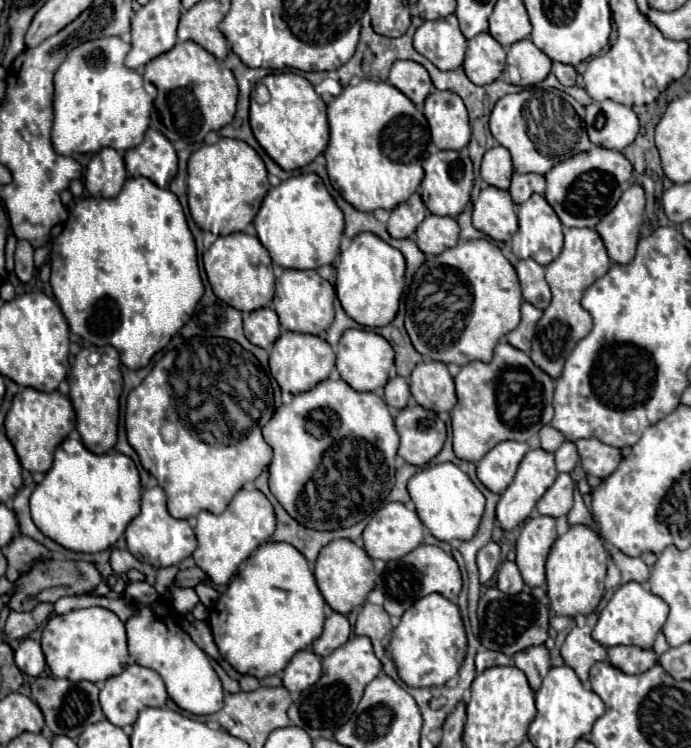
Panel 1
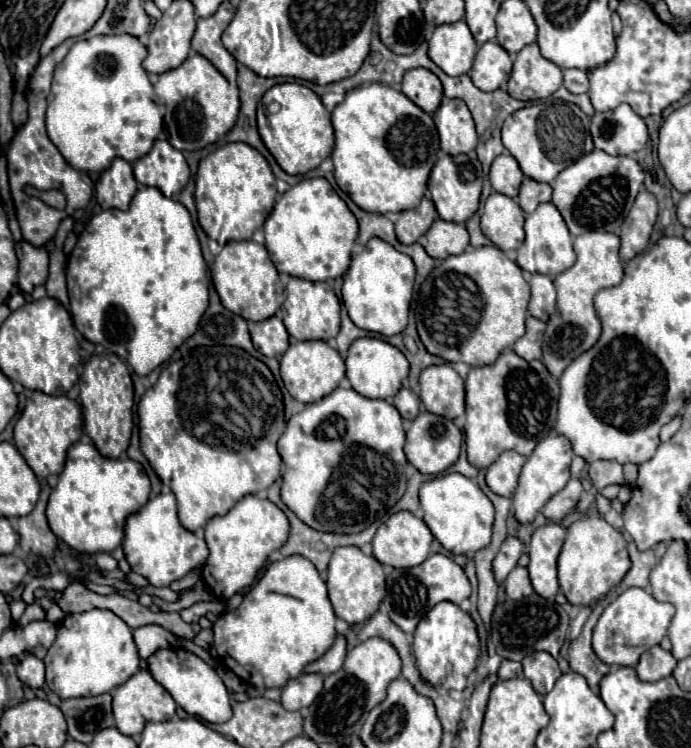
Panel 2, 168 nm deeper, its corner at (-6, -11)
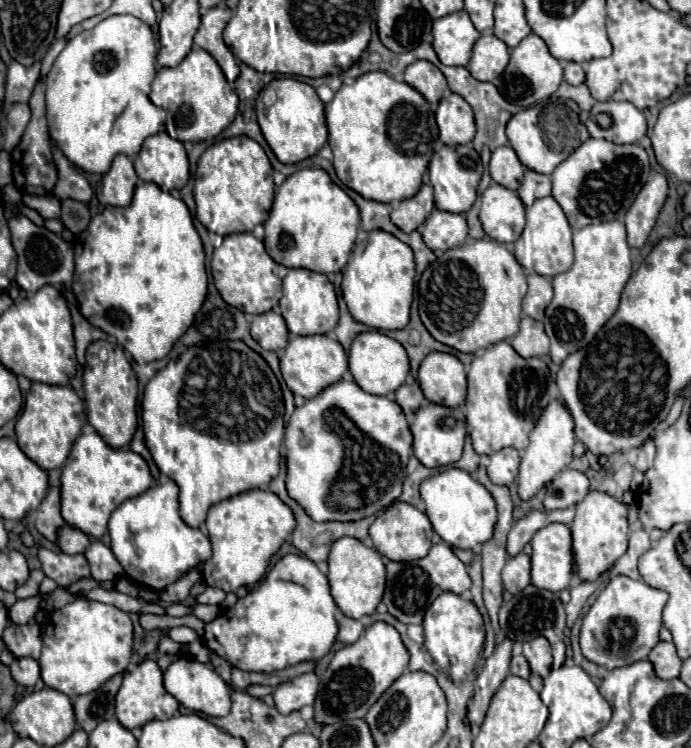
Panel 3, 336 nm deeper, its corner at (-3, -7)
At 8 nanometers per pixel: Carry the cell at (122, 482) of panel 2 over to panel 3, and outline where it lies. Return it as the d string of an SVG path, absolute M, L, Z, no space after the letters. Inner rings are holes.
M98 433L80 435L64 463L60 475L60 513L66 525L80 529L82 533L102 539L108 531L110 513L130 497L144 493L152 483L146 461L134 451L110 449Z

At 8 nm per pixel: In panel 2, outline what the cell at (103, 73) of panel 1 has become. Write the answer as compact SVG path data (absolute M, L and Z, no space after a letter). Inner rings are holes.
M95 35L85 41L77 41L67 57L55 69L51 93L47 97L49 107L45 115L45 125L49 139L57 145L61 155L79 171L105 171L115 157L135 161L143 157L157 135L163 131L166 108L153 101L153 85L143 69L143 59L147 57L145 45L129 35Z

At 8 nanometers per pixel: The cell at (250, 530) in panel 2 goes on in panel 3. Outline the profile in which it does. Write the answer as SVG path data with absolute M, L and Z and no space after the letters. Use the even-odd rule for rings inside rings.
M250 489L216 503L206 517L208 537L214 553L204 563L204 583L226 593L258 583L266 573L270 557L288 539L294 525L296 521L292 511L272 491Z

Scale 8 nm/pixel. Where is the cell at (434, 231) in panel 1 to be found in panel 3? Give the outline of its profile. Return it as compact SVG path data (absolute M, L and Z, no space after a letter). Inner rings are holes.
M434 209L418 231L432 251L448 251L464 243L468 235L468 225L464 215Z

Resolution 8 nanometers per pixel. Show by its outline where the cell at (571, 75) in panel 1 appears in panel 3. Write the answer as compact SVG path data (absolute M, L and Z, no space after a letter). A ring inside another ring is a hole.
M564 61L562 67L564 67L564 79L566 79L568 83L572 83L572 85L582 85L582 83L584 83L586 75L584 75L584 69L582 69L580 63Z

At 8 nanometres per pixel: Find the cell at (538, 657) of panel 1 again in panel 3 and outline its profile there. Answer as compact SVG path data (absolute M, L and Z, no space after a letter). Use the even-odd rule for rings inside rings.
M544 637L532 639L528 643L524 643L524 657L528 659L530 671L536 677L548 677L550 667L552 667L552 651L550 651L550 643Z

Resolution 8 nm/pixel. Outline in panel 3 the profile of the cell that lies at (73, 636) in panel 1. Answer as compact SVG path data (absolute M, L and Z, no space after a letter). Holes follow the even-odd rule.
M78 597L74 603L54 611L44 625L42 655L38 659L42 681L68 697L100 689L112 675L124 673L132 659L132 621L114 605Z

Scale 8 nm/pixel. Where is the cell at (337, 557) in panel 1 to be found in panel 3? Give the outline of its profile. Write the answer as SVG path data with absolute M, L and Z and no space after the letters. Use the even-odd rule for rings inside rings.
M342 537L332 545L328 565L330 565L330 571L328 571L330 593L332 593L338 609L350 619L360 619L364 615L372 615L384 595L386 569L382 563L382 555L378 551L366 547L362 541L354 539L354 537Z

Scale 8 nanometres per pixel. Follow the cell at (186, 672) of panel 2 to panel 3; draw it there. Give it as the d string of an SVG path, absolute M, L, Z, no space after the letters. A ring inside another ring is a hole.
M182 655L168 665L168 669L164 671L164 687L186 709L204 713L208 717L224 717L230 711L230 689L228 689L228 685L222 681L222 677L210 665L200 663L190 655Z

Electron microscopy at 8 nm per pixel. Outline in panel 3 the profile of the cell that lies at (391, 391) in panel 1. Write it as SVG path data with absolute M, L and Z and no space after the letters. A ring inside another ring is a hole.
M418 383L402 385L396 391L396 403L400 403L400 407L402 407L402 411L404 411L404 415L408 419L412 419L412 415L418 411L418 407L422 405L422 401L424 401L424 393L418 387Z

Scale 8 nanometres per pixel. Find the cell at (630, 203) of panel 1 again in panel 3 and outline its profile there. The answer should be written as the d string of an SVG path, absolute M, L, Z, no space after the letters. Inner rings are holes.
M656 172L642 187L642 191L634 199L632 207L626 211L624 225L626 225L630 247L640 249L646 243L646 239L656 223L656 217L660 213L660 207L664 205L666 195L668 195L666 177Z

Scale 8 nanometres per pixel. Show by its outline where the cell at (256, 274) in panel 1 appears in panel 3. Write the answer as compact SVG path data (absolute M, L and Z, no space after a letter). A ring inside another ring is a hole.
M252 233L226 235L224 243L212 255L212 277L222 299L250 315L270 311L282 297L282 281L274 273L276 263L264 249L264 243Z

